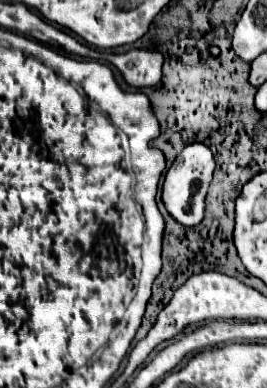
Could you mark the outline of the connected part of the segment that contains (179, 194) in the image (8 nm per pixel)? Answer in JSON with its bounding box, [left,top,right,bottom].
[162,143,214,225]

